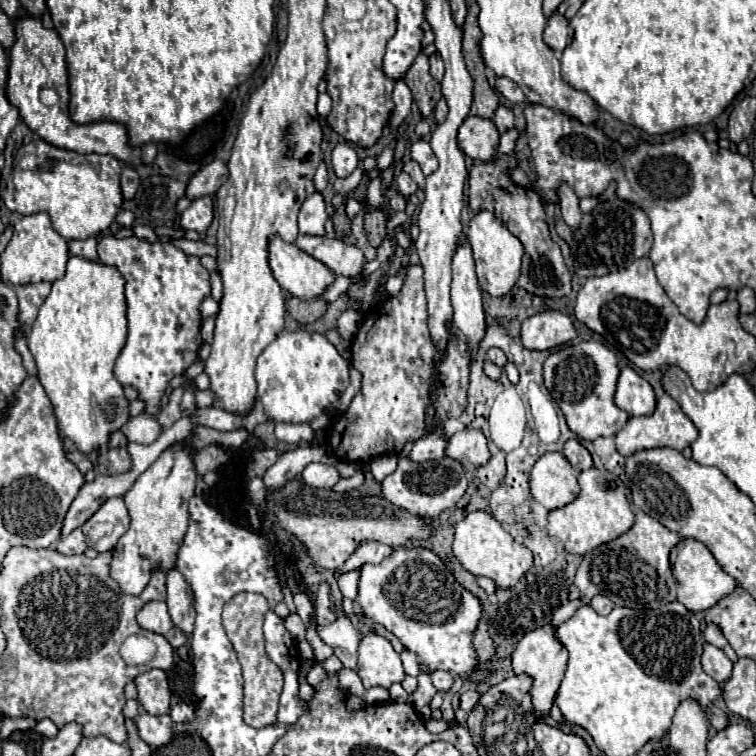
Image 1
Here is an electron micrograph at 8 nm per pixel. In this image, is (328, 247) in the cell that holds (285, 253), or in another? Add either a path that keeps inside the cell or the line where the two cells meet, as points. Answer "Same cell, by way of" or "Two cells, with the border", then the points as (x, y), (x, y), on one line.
Two cells, with the border (295, 243), (299, 250), (303, 250), (303, 252), (313, 256), (319, 262), (323, 262), (329, 270), (336, 274), (336, 277)

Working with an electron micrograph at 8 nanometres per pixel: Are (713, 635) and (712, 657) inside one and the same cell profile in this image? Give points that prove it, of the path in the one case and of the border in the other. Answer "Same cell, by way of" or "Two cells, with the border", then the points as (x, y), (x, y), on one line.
Two cells, with the border (706, 643), (722, 650), (732, 663)

